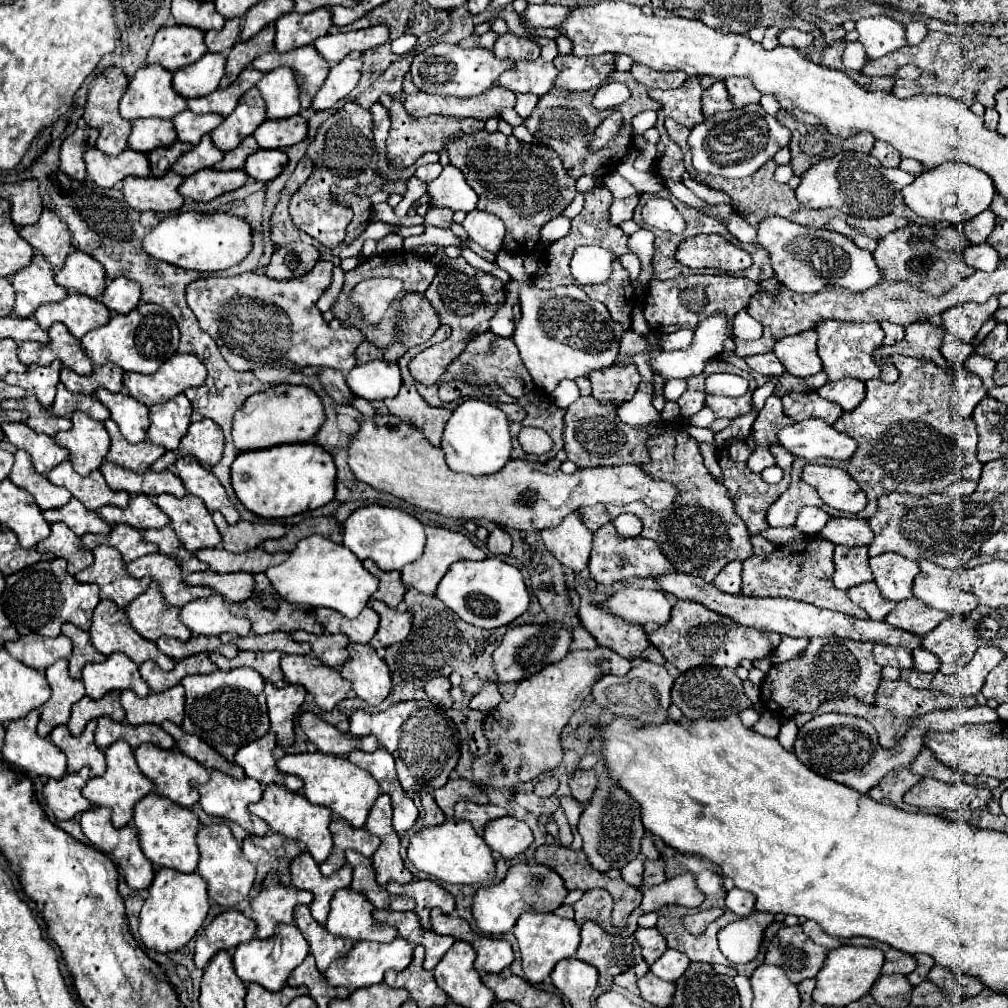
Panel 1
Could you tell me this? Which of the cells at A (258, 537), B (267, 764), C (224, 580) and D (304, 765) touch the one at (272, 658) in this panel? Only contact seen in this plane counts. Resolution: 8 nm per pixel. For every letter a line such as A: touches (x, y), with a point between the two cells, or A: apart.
A: apart
B: apart
C: apart
D: apart

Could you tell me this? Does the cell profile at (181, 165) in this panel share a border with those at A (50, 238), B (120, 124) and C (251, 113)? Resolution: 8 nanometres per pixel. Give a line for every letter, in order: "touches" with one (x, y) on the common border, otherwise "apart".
A: apart
B: apart
C: touches (215, 144)

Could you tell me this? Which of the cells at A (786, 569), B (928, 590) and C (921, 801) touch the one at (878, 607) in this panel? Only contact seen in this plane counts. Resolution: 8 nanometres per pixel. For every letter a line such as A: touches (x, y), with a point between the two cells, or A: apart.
A: touches (857, 605)
B: apart
C: apart

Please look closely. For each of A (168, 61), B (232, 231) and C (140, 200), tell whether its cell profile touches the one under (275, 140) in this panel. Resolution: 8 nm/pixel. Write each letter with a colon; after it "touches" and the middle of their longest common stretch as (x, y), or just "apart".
A: apart
B: apart
C: apart

